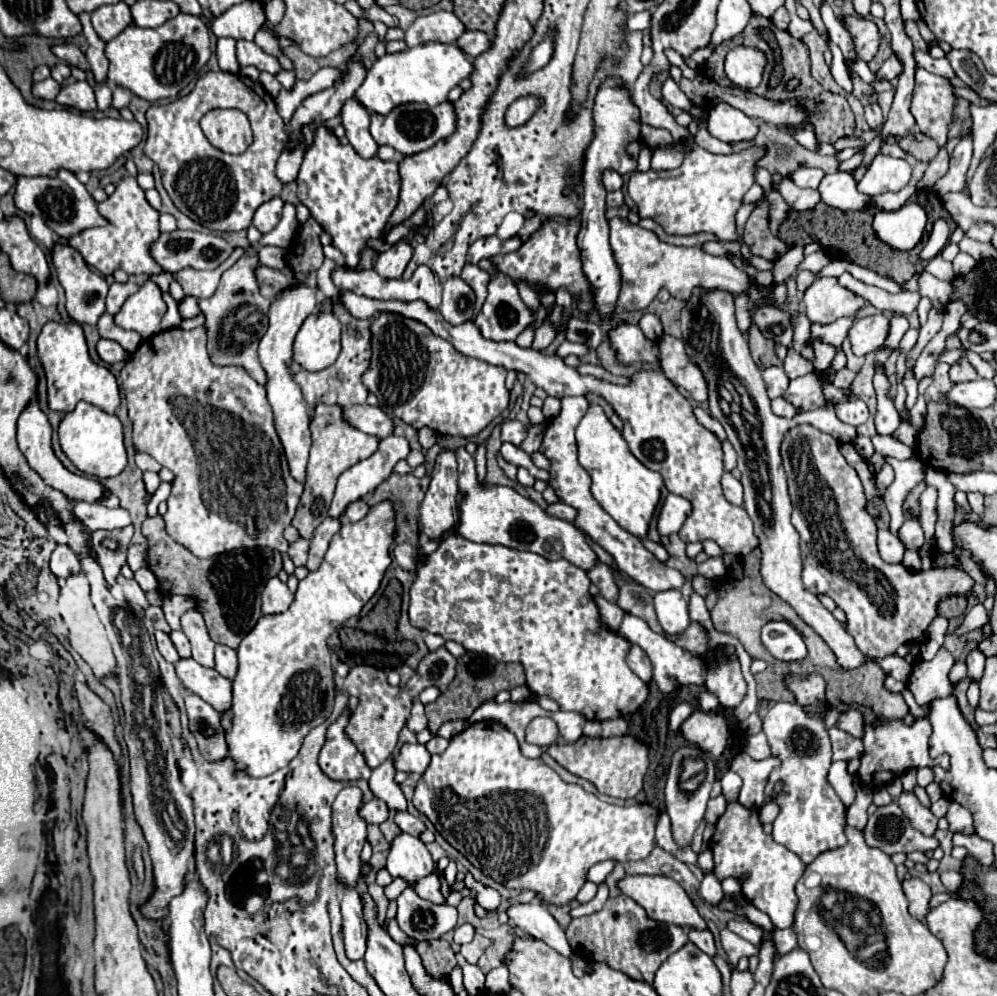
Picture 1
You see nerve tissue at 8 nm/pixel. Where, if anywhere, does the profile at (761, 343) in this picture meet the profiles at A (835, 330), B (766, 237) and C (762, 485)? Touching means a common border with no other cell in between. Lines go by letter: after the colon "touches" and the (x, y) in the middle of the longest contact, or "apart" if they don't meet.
A: apart
B: apart
C: touches (751, 355)

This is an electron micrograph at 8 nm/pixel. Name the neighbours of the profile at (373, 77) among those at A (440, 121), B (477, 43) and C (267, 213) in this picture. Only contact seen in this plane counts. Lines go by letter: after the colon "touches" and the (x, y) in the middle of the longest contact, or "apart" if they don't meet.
A: touches (406, 103)
B: touches (463, 51)
C: apart

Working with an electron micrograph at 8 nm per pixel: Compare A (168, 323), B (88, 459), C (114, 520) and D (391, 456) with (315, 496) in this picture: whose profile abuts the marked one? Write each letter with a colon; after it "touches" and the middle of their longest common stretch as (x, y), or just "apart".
A: apart
B: apart
C: apart
D: touches (347, 469)

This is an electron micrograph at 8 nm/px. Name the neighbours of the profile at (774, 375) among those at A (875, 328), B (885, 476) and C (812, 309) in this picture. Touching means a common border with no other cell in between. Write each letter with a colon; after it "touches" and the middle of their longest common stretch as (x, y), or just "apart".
A: apart
B: apart
C: apart

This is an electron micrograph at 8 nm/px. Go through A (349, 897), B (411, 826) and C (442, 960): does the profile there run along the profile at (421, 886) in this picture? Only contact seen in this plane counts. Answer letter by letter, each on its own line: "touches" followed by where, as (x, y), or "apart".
A: apart
B: apart
C: apart

